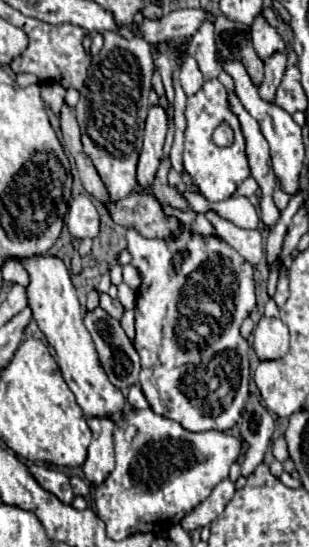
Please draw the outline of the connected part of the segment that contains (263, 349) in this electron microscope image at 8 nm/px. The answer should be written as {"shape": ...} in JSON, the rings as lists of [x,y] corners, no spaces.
{"shape":[[[262,316],[254,328],[254,350],[260,360],[276,360],[288,352],[288,326],[280,318]]]}

